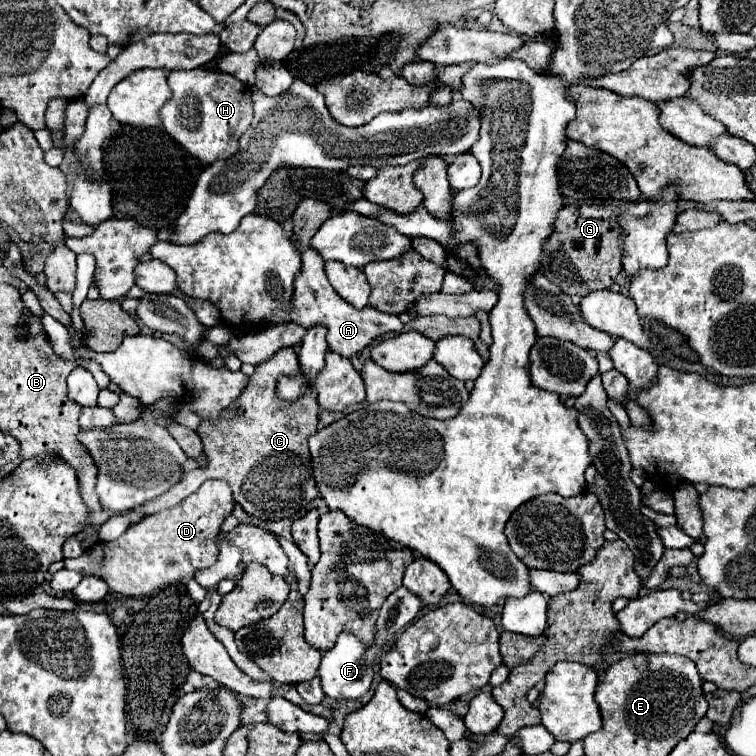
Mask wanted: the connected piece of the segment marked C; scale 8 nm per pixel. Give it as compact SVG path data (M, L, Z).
M284 348L284 352L276 352L272 360L258 364L254 374L248 376L248 384L244 392L240 392L236 408L222 412L220 420L202 420L200 428L196 430L204 446L204 454L208 456L208 468L184 472L178 484L164 492L164 496L144 504L140 510L144 514L156 514L164 508L172 508L210 478L226 480L232 488L234 500L250 516L260 520L290 518L310 500L314 500L318 496L318 488L312 476L308 436L318 430L320 408L316 400L316 388L308 386L308 392L294 402L280 400L276 396L276 380L280 380L280 376L296 374L300 374L296 348Z

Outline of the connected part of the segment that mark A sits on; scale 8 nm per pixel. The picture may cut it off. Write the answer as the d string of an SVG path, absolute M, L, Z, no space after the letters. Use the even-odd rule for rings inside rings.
M292 236L294 246L300 252L302 258L302 268L294 280L294 296L292 296L292 308L288 308L288 316L284 316L284 312L276 312L276 316L268 316L268 320L262 326L272 326L272 324L284 324L286 320L292 320L294 324L300 324L304 328L316 326L316 324L324 324L328 328L328 346L334 352L340 352L346 358L352 358L354 354L358 354L364 346L368 346L374 338L386 334L386 332L400 332L402 330L402 322L398 320L398 316L392 314L384 314L372 306L366 306L362 310L354 308L352 304L346 304L330 286L326 272L324 272L324 260L320 260L320 254L314 248L300 248L298 240Z

